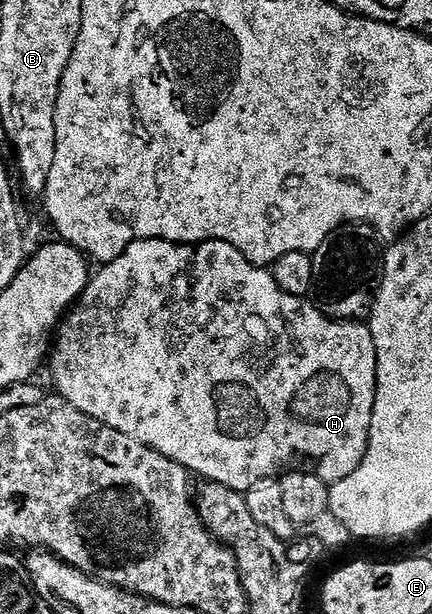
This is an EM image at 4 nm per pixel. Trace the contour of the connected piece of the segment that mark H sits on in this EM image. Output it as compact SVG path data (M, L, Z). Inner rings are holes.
M147 239L146 241L132 241L125 248L123 255L119 255L113 261L106 261L100 266L101 269L90 276L85 290L81 292L81 298L76 305L70 308L65 314L59 328L55 333L55 344L51 349L51 361L53 357L53 381L57 384L56 392L70 401L79 411L83 411L88 417L94 417L97 421L103 422L107 427L159 451L163 456L170 457L175 463L179 463L183 468L188 469L190 474L197 473L206 482L217 481L221 485L226 485L238 491L244 491L252 487L256 481L261 481L265 477L277 477L286 471L308 471L314 473L319 479L326 483L342 481L351 475L363 463L363 455L367 455L369 446L369 436L371 435L371 415L375 407L375 395L377 394L377 352L375 351L375 339L371 335L368 324L361 321L332 321L327 315L323 315L312 300L287 295L275 283L272 272L268 268L260 265L252 265L241 252L231 243L226 241L199 241L195 245L176 245L173 241L156 241Z

